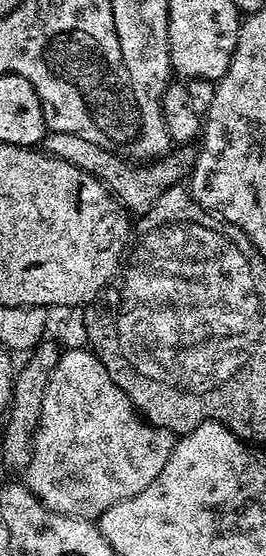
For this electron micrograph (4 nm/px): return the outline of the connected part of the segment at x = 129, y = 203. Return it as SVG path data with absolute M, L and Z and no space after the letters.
M46 131L43 148L50 156L71 162L81 170L87 170L87 174L105 185L113 193L117 203L134 217L141 216L144 212L146 215L147 210L157 203L159 194L169 188L178 187L192 172L193 163L197 161L196 147L177 146L155 160L132 164L131 161L124 160L121 152L109 152L103 146L95 146L95 142L87 142L87 138L79 138L79 134L66 132Z

